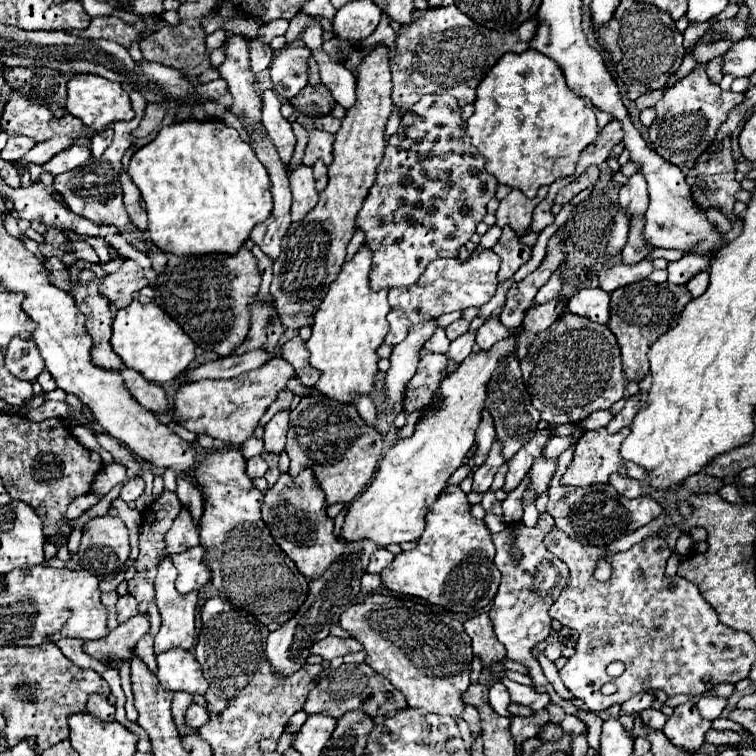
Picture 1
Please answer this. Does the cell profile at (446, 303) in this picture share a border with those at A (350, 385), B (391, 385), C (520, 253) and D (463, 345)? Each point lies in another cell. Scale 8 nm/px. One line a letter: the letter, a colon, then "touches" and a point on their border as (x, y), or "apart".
A: touches (386, 316)
B: touches (412, 326)
C: touches (499, 265)
D: apart

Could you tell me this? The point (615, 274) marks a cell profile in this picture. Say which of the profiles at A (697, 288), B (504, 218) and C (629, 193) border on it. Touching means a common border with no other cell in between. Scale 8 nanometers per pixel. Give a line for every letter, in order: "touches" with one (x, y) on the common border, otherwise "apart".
A: apart
B: apart
C: apart

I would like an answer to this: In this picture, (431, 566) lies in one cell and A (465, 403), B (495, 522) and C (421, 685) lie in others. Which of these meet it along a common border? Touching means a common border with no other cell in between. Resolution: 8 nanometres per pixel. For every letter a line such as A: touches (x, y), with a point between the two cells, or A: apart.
A: touches (428, 510)
B: touches (487, 527)
C: touches (407, 595)

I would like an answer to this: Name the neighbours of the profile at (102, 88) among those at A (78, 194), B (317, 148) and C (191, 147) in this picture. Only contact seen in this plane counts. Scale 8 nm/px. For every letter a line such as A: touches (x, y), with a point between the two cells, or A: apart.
A: touches (132, 109)
B: apart
C: apart

